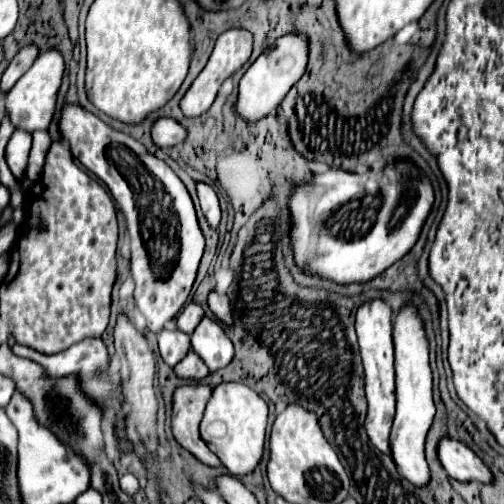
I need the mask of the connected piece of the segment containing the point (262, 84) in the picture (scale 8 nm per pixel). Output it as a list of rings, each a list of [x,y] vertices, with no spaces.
[[[292,31],[288,35],[282,35],[272,49],[264,51],[244,73],[240,81],[240,93],[238,93],[238,115],[244,117],[246,121],[258,121],[264,115],[268,115],[276,105],[282,103],[286,93],[298,79],[304,75],[306,65],[308,65],[308,45],[310,39],[302,31]]]

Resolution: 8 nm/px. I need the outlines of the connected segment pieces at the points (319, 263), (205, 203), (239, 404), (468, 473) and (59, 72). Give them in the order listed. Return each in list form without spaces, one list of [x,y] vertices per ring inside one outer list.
[[[398,159],[392,171],[384,177],[364,177],[352,175],[348,171],[328,171],[314,175],[312,183],[294,189],[290,197],[290,209],[294,219],[292,245],[296,261],[302,267],[308,267],[310,273],[332,279],[334,283],[364,283],[384,269],[402,259],[418,241],[420,231],[434,205],[434,187],[424,177],[410,177],[410,161]]]
[[[198,183],[198,199],[200,199],[200,207],[202,207],[202,213],[208,221],[208,225],[212,229],[216,229],[220,223],[220,205],[218,205],[218,197],[216,197],[214,189],[206,183]]]
[[[220,383],[214,387],[212,397],[208,401],[200,435],[204,443],[214,451],[224,467],[232,475],[248,475],[252,473],[264,455],[264,441],[266,441],[266,423],[268,423],[268,405],[266,401],[242,383]]]
[[[442,439],[438,445],[438,459],[452,479],[492,483],[494,475],[488,465],[464,443],[456,439]]]
[[[50,49],[50,51],[44,51],[38,55],[38,59],[30,67],[30,71],[26,71],[22,75],[22,79],[10,89],[10,93],[6,97],[6,113],[16,123],[16,127],[22,127],[30,133],[34,133],[36,129],[48,129],[48,125],[56,113],[56,99],[58,99],[58,91],[62,85],[64,69],[66,69],[64,57],[58,49]]]

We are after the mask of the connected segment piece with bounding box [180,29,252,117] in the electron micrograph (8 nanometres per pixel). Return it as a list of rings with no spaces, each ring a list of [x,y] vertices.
[[[228,29],[228,31],[224,31],[218,37],[216,47],[214,47],[206,67],[200,71],[200,75],[194,79],[192,87],[186,91],[184,99],[180,101],[182,113],[186,117],[198,117],[198,115],[206,113],[210,109],[210,105],[214,103],[214,97],[216,97],[220,85],[224,83],[224,79],[228,79],[234,71],[238,71],[250,59],[250,53],[252,53],[252,35],[248,35],[248,31],[244,31],[244,29]]]

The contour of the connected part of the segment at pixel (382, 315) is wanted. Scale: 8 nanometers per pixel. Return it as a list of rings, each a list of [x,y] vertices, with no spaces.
[[[368,299],[356,311],[356,333],[360,341],[362,363],[366,371],[366,399],[368,399],[368,415],[364,421],[364,429],[370,441],[384,453],[390,455],[390,427],[394,419],[394,345],[392,345],[392,309],[382,299]]]

